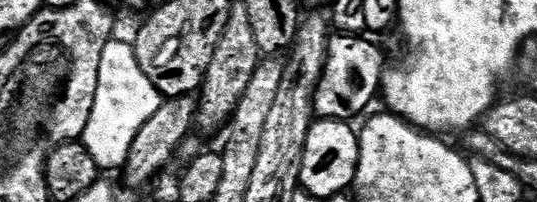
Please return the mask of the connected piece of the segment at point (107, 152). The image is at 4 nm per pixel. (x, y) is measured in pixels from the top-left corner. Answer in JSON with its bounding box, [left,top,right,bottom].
[83,38,162,169]

